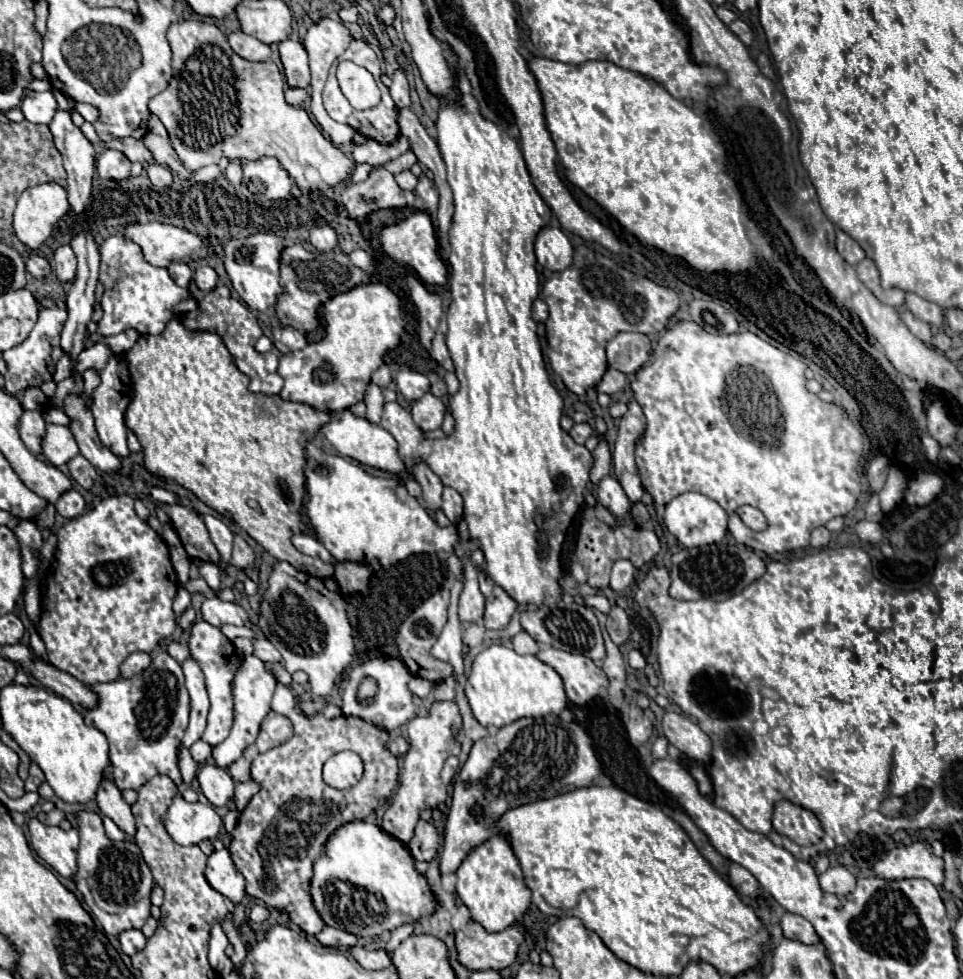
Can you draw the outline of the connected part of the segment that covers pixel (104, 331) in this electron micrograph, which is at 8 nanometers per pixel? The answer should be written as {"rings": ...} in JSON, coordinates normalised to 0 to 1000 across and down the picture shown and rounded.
{"rings":[[[129,240],[112,242],[104,250],[104,263],[104,287],[108,291],[108,322],[102,330],[104,342],[123,342],[135,334],[139,334],[145,342],[164,342],[181,324],[179,314],[197,303],[195,295],[185,293],[170,273],[160,273],[152,269],[147,265],[145,252],[129,244]]]}

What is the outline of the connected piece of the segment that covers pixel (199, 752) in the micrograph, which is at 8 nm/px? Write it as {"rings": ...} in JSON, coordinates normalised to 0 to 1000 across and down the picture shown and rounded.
{"rings":[[[210,755],[206,757],[206,759],[201,759],[199,763],[197,763],[197,769],[199,769],[199,773],[210,781],[210,779],[214,779],[214,777],[218,777],[218,771],[220,771],[220,763],[218,761],[214,761]]]}

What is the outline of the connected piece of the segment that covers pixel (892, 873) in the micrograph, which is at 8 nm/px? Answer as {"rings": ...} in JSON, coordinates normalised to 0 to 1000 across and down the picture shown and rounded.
{"rings":[[[960,861],[934,862],[910,879],[908,892],[916,898],[945,898],[945,896],[951,896],[951,898],[964,898],[970,904],[978,904],[980,902],[980,877],[972,875],[968,871],[968,867]]]}

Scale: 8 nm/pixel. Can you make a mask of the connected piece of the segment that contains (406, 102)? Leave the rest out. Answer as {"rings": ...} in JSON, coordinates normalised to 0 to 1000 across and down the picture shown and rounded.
{"rings":[[[409,73],[407,87],[405,87],[405,97],[407,97],[413,111],[426,109],[426,91],[424,91],[424,83],[422,83],[417,73]]]}

